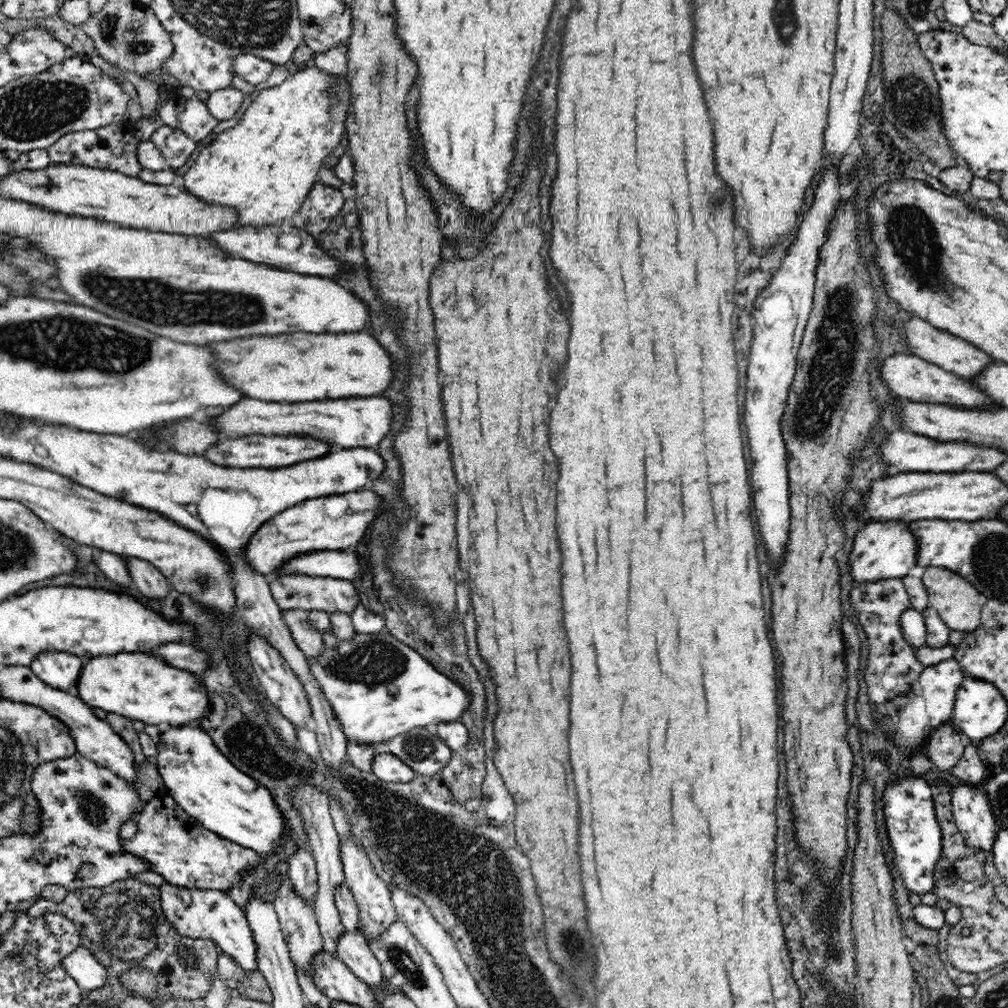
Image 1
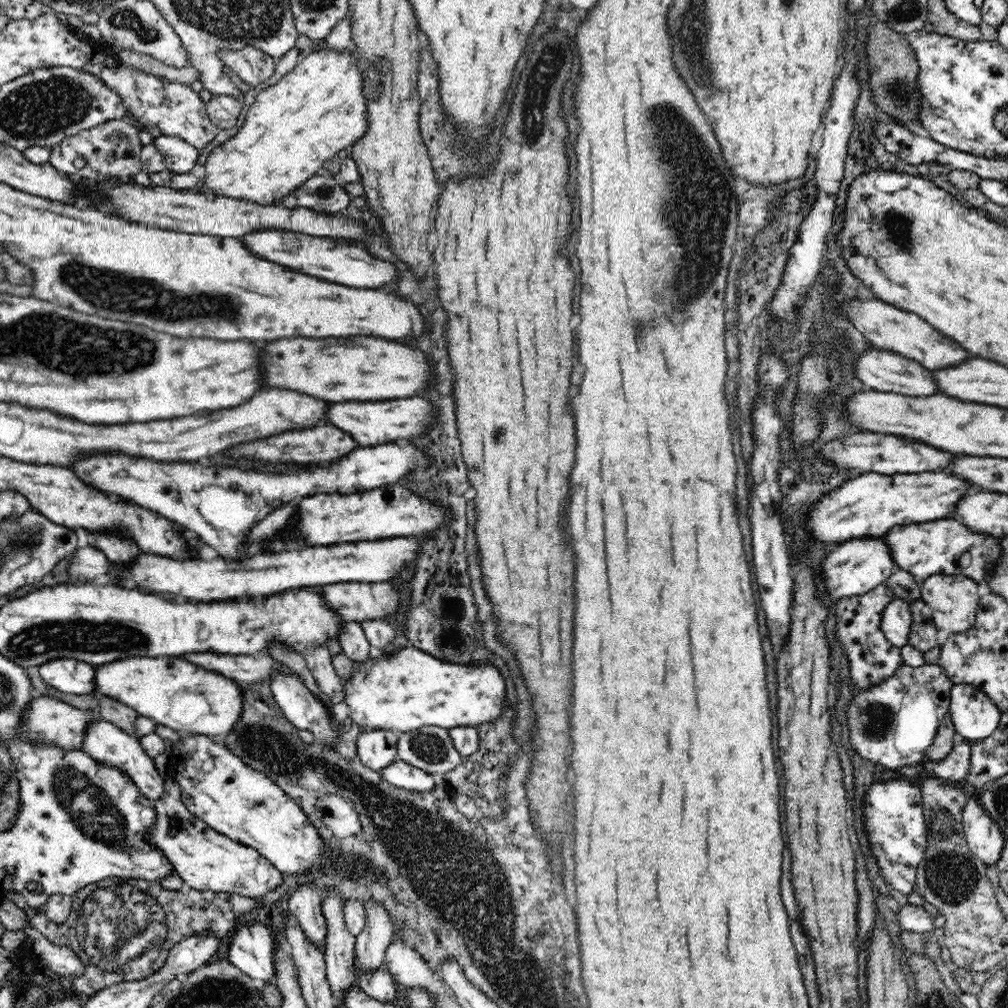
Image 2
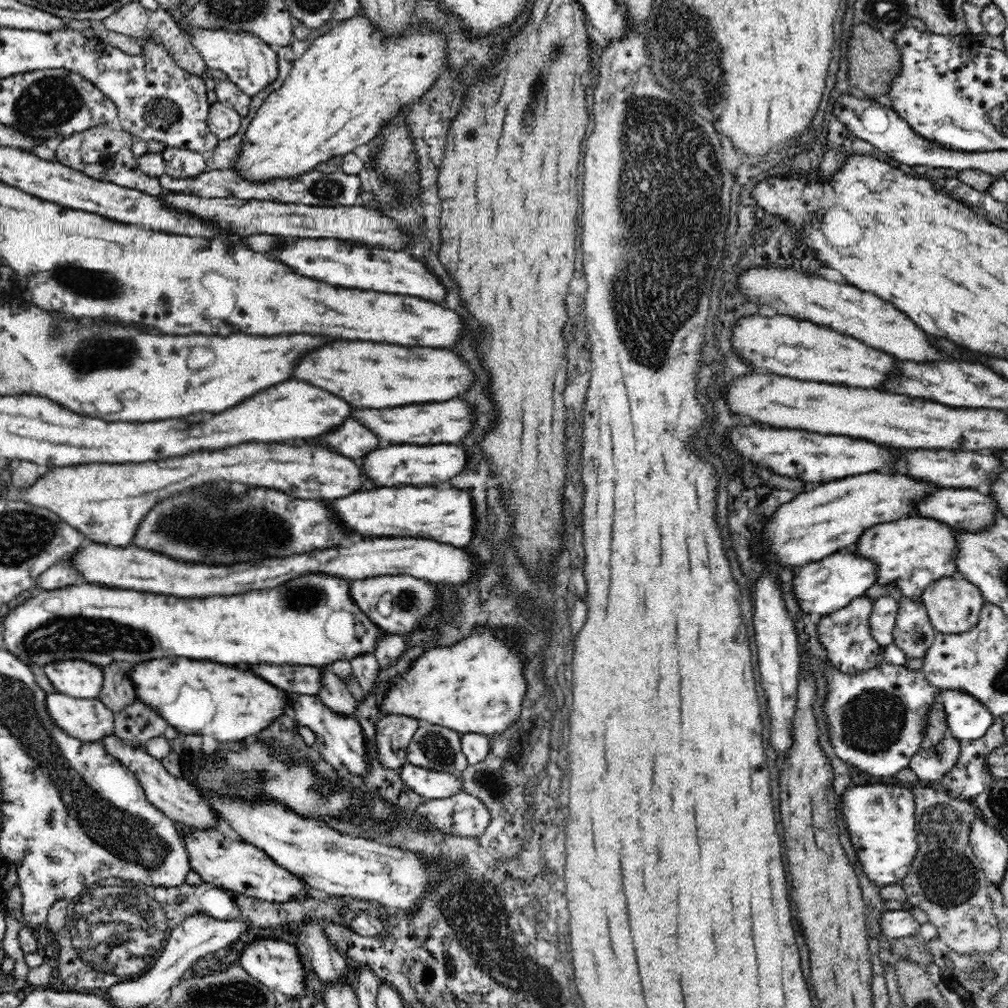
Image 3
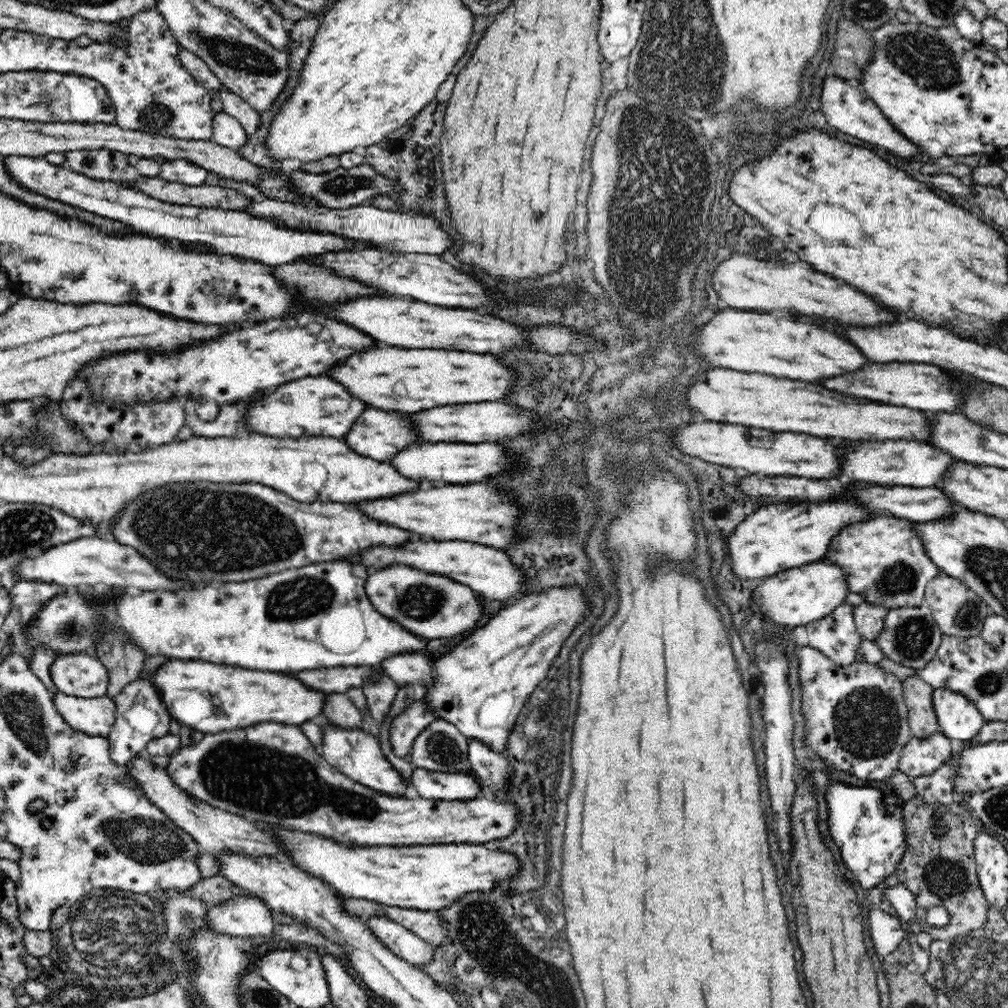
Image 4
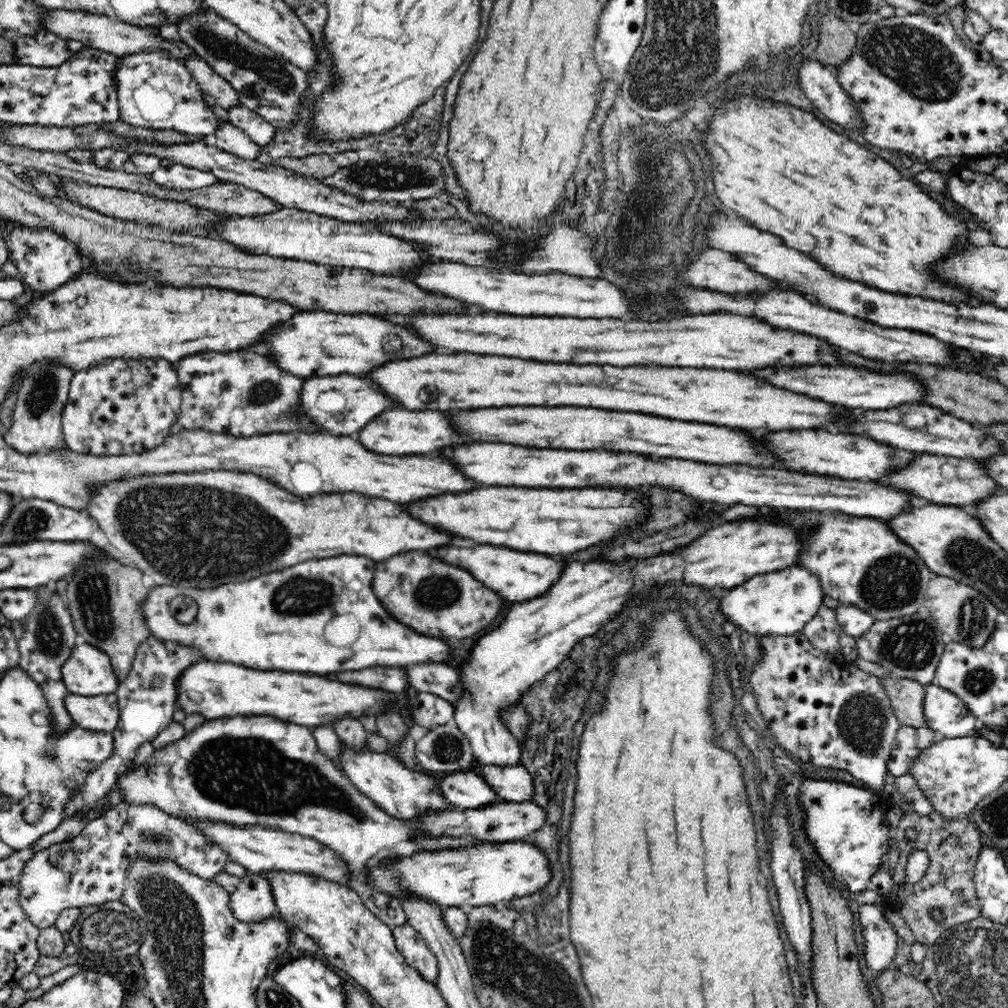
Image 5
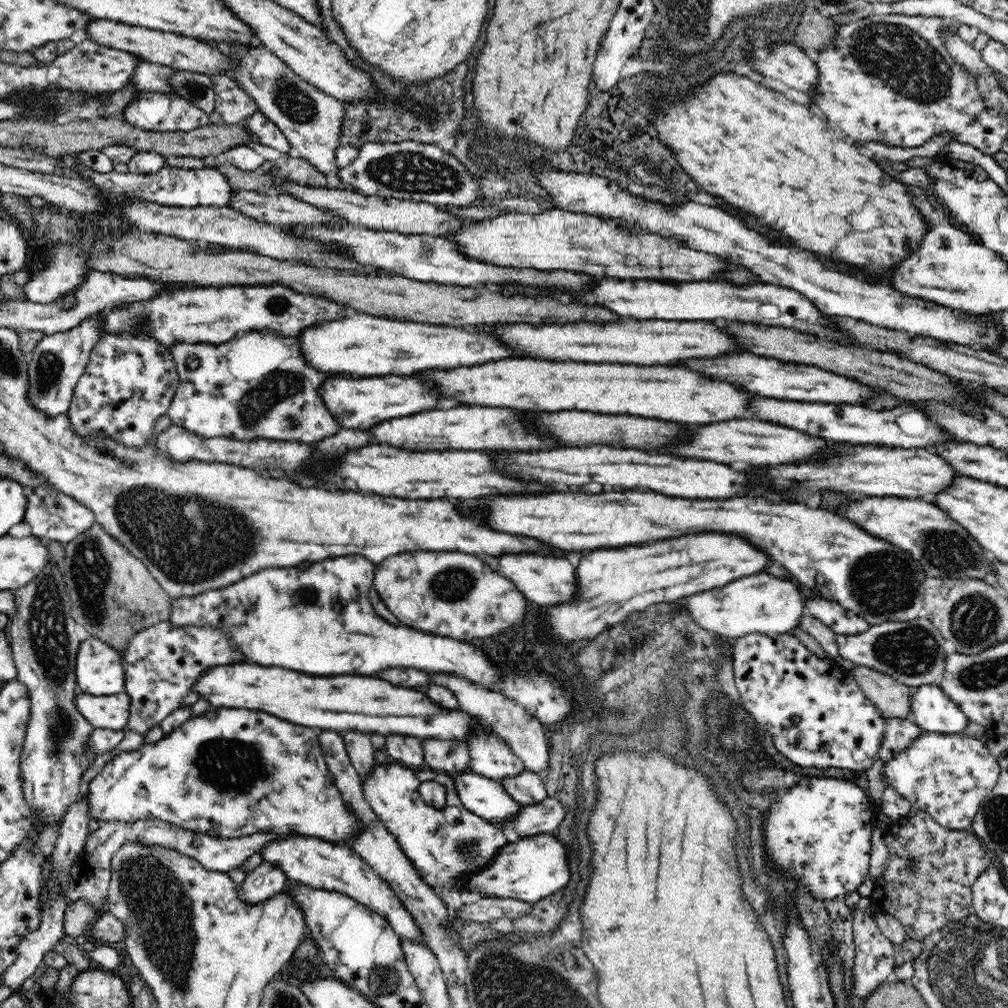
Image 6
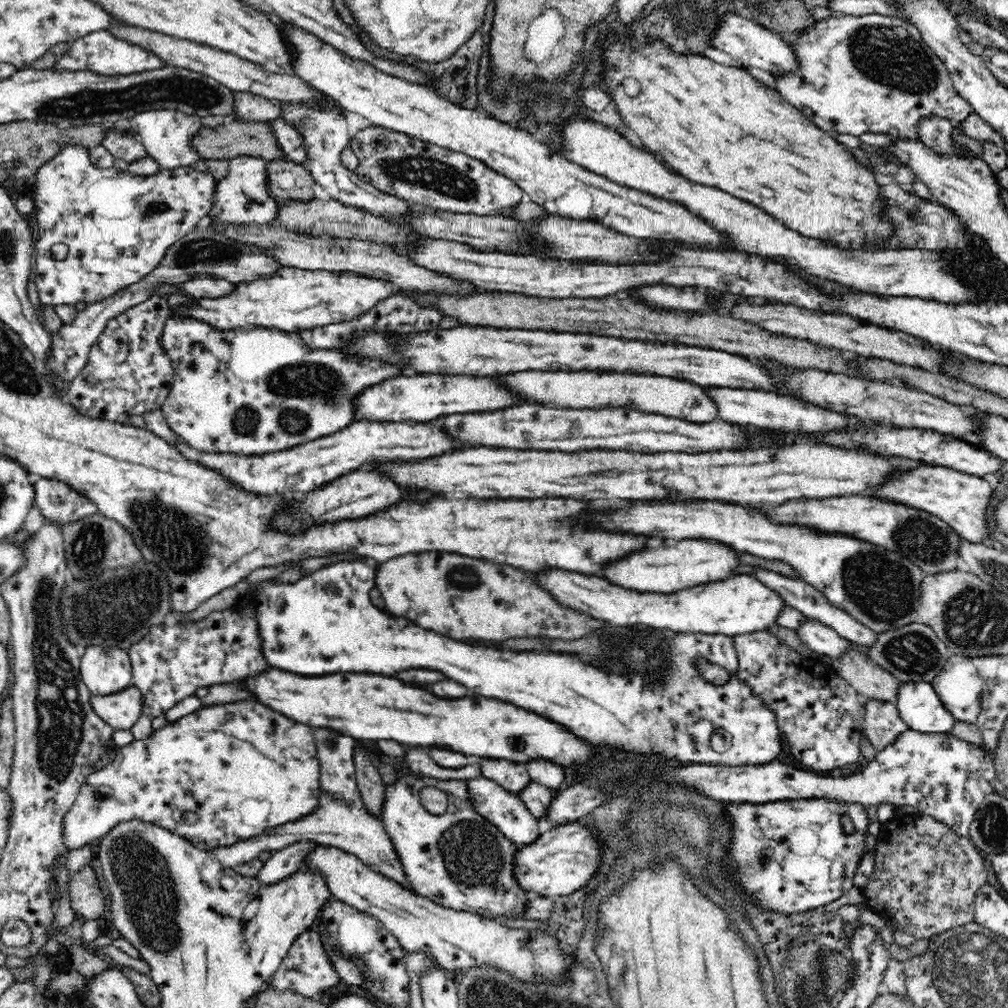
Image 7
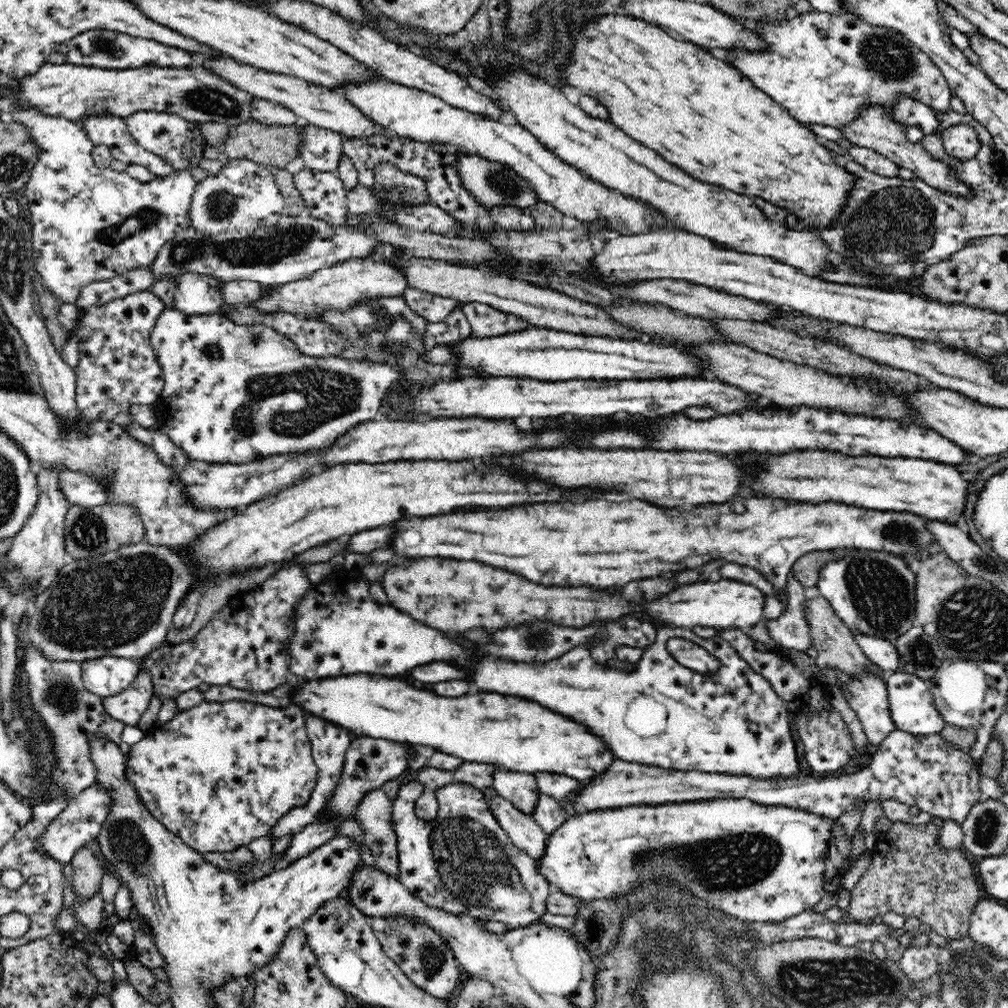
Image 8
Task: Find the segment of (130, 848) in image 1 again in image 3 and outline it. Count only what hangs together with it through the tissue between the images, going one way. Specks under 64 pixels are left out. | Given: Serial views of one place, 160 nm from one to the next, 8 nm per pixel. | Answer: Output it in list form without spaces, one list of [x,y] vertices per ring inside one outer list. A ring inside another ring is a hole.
[[[178,823],[175,826],[189,852],[190,871],[198,873],[201,882],[210,882],[214,887],[270,903],[286,904],[309,898],[311,888],[308,888],[302,879],[276,864],[270,856],[253,844],[231,840],[218,830],[199,831]]]

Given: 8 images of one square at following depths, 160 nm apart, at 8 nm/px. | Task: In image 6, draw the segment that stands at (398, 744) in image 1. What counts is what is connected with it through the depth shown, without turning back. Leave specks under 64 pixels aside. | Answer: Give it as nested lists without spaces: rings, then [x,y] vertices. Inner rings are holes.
[[[424,740],[426,768],[445,774],[469,771],[469,749],[464,740]]]

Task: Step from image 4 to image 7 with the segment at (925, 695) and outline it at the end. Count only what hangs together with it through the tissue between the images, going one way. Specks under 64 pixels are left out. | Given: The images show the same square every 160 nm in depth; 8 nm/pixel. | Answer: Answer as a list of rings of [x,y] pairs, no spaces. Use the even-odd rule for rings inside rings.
[[[850,648],[850,652],[846,652],[842,658],[833,659],[830,666],[857,690],[862,699],[896,704],[899,680],[867,654]]]

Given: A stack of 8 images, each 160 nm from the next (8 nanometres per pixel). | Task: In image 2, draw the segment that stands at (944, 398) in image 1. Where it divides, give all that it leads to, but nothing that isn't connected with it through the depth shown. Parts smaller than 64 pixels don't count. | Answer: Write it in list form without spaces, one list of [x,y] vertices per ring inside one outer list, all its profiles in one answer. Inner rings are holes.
[[[868,350],[862,354],[856,362],[856,376],[864,384],[866,389],[878,392],[895,392],[904,396],[932,396],[938,394],[934,378],[931,378],[931,370],[924,368],[914,360],[904,356],[882,350]]]

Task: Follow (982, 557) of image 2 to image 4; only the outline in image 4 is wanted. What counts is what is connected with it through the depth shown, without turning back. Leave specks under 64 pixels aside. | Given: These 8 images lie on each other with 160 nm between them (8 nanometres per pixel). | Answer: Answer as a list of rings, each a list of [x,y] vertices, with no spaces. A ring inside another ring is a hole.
[[[880,516],[868,522],[856,521],[830,540],[823,560],[842,569],[850,593],[862,595],[864,602],[888,610],[925,605],[926,585],[942,572],[928,557],[922,539],[914,534],[911,525],[908,519]]]

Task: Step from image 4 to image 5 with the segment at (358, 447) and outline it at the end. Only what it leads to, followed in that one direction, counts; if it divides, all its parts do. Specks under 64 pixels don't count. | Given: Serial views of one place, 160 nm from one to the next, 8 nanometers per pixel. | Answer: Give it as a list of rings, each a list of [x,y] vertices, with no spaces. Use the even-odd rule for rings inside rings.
[[[386,410],[382,416],[370,420],[362,432],[356,434],[356,439],[366,444],[372,452],[406,456],[406,454],[428,454],[440,448],[448,448],[454,444],[462,444],[466,440],[460,438],[444,412],[410,412],[410,410]]]

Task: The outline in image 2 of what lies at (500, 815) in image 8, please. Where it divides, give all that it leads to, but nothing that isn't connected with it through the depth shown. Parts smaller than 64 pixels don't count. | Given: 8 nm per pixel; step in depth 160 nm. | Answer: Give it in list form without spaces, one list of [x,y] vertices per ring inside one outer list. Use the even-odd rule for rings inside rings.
[[[399,759],[394,760],[390,766],[382,770],[381,774],[386,783],[408,791],[428,792],[441,783],[437,776],[432,776]]]

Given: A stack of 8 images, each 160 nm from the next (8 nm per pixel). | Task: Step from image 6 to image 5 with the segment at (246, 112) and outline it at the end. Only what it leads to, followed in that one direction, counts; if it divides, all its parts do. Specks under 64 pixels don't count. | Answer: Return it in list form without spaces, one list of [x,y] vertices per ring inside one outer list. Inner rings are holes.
[[[192,55],[182,61],[203,92],[216,99],[215,104],[227,112],[230,107],[240,105],[238,93],[232,88],[232,85],[214,72],[204,59],[198,55]]]

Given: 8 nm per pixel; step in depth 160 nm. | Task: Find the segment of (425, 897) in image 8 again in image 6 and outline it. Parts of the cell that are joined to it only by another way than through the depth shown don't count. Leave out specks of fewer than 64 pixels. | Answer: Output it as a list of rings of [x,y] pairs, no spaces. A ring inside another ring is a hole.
[[[394,762],[388,766],[376,763],[372,774],[363,780],[362,789],[366,801],[372,807],[372,811],[378,819],[386,826],[386,829],[400,842],[399,846],[408,854],[408,859],[414,862],[415,870],[422,875],[422,879],[428,882],[427,887],[433,890],[440,888],[444,894],[440,894],[440,900],[451,912],[462,907],[458,888],[458,880],[462,874],[480,871],[482,867],[488,867],[508,842],[502,830],[492,823],[470,813],[458,797],[458,788],[454,783],[454,776],[434,770],[415,770]],[[433,781],[446,788],[448,798],[446,807],[459,808],[461,820],[448,824],[444,809],[437,810],[428,805],[419,794],[422,782]]]

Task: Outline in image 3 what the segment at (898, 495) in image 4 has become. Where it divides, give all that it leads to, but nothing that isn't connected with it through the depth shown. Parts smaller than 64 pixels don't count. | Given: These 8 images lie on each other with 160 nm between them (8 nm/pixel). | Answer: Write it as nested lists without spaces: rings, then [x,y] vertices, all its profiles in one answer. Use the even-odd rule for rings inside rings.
[[[938,490],[932,496],[918,500],[916,512],[920,517],[936,519],[953,529],[978,532],[994,524],[994,516],[1000,515],[994,499],[977,490]]]

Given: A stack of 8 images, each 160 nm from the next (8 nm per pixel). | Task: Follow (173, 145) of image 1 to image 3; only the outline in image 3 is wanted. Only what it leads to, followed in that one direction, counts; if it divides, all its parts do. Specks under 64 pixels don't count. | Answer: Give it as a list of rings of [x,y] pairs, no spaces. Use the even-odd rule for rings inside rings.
[[[165,146],[161,155],[166,163],[166,174],[172,178],[192,179],[207,170],[207,155],[188,149]]]

